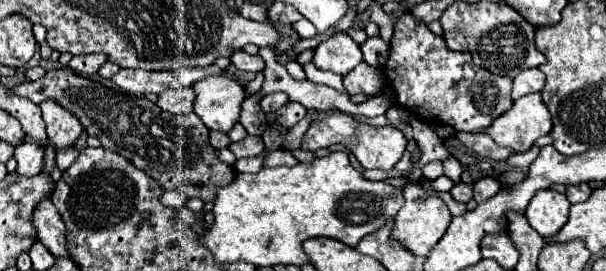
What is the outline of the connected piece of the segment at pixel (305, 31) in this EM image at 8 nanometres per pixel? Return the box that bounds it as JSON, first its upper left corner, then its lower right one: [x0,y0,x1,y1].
[293,18,317,38]

